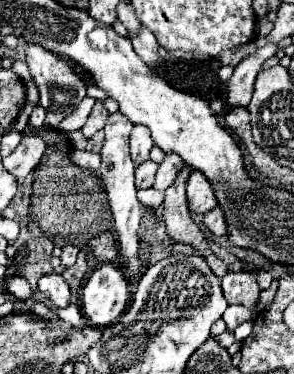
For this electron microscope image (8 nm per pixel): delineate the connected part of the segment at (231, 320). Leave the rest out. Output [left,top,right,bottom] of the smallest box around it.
[222,305,252,329]

